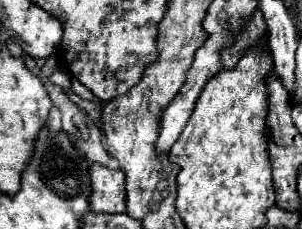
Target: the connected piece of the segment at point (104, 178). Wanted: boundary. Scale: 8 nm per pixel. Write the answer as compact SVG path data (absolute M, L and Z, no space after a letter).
M91 165L91 197L89 209L95 213L125 211L125 175L111 171L105 165Z

